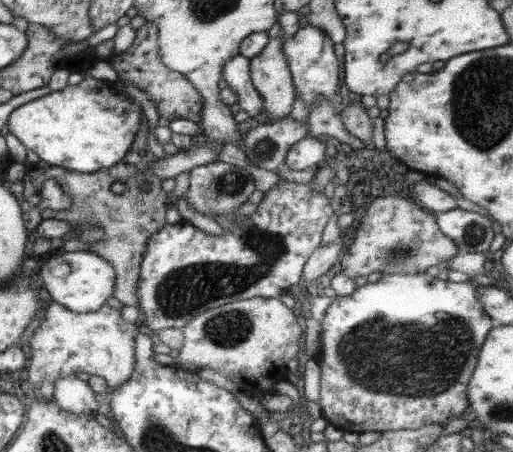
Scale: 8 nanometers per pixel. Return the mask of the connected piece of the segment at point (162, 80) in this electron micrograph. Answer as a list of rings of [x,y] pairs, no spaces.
[[[147,22],[136,30],[136,39],[128,51],[113,55],[107,60],[117,71],[117,77],[129,81],[131,85],[140,89],[147,95],[151,103],[156,105],[156,112],[161,117],[172,122],[178,119],[188,119],[196,124],[201,120],[202,100],[199,91],[188,81],[184,75],[172,71],[160,60],[158,48],[158,29],[156,23]]]

